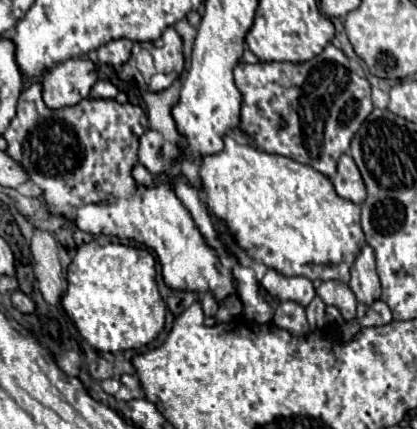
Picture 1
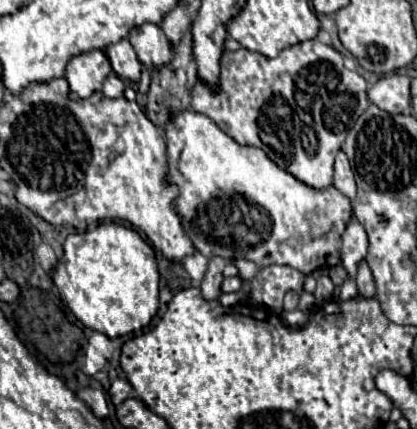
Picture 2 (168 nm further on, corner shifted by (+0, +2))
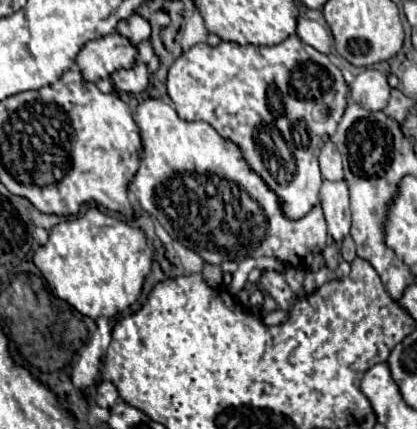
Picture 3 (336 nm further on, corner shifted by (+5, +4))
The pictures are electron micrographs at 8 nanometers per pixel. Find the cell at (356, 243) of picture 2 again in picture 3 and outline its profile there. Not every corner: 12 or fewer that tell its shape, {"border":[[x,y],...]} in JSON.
{"border":[[322,180],[320,206],[336,242],[350,234],[344,180]]}

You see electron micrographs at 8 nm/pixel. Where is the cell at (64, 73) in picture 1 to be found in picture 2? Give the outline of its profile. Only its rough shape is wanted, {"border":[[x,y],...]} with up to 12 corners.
{"border":[[101,50],[65,68],[69,98],[101,90],[111,64]]}

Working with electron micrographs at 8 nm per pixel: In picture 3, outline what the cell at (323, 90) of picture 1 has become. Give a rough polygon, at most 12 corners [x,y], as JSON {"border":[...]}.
{"border":[[288,36],[196,44],[182,120],[240,148],[284,216],[318,204],[340,70]]}

